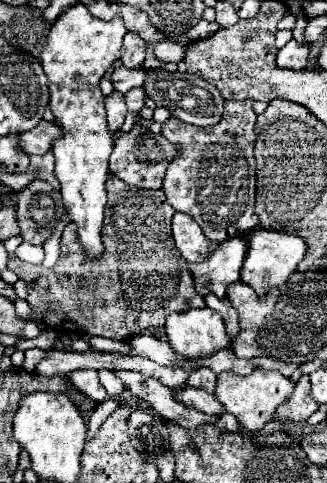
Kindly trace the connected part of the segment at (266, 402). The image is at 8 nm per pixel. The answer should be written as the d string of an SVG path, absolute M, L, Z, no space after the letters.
M255 368L247 376L239 376L235 372L221 372L217 376L215 396L223 404L223 408L239 420L243 430L259 432L271 420L271 416L275 414L275 408L279 404L283 404L291 396L293 386L295 384L289 378L285 378L283 374L279 374L279 372L265 372L265 370L259 370L259 368Z

